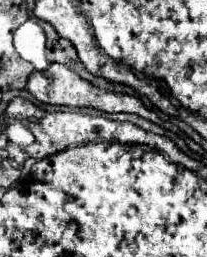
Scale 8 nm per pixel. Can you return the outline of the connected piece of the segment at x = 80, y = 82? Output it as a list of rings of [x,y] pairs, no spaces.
[[[53,63],[49,69],[45,71],[35,71],[33,77],[29,77],[27,83],[27,91],[41,103],[49,103],[49,105],[67,105],[67,107],[91,107],[91,109],[99,109],[99,111],[107,111],[107,113],[135,113],[143,119],[149,119],[153,123],[159,123],[159,117],[151,111],[145,109],[145,105],[141,103],[141,99],[125,95],[125,93],[113,93],[113,91],[101,91],[97,87],[93,87],[89,81],[81,79],[75,71],[71,71],[65,65]]]

